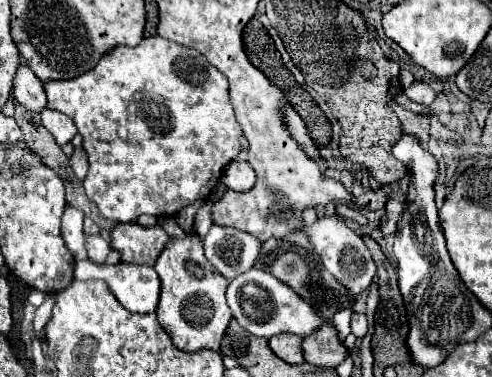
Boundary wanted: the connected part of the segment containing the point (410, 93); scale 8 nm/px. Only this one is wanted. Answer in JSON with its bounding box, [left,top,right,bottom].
[405,81,435,105]

